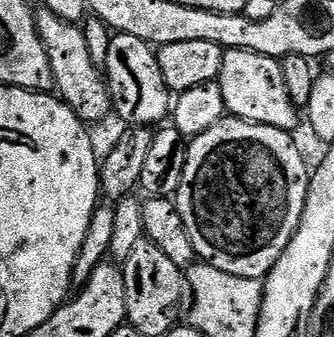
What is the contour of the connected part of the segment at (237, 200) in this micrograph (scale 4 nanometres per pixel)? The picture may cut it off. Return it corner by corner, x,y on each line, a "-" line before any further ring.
226,116
214,128
188,142
186,168
174,201
201,263
218,268
218,272
230,272
230,276
261,280
278,264
278,256
286,252
286,244
290,244
302,220
310,177
310,166
304,163
304,154
292,137
287,130

